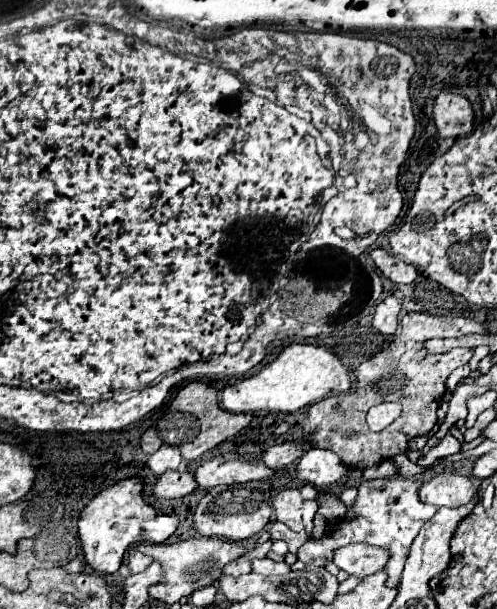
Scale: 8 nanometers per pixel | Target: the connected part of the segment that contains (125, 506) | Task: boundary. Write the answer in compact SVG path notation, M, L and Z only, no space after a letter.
M132 477L98 493L82 511L78 521L78 535L82 541L84 561L98 573L116 573L122 557L130 545L136 543L164 543L178 527L178 517L164 515L142 499L142 479Z

